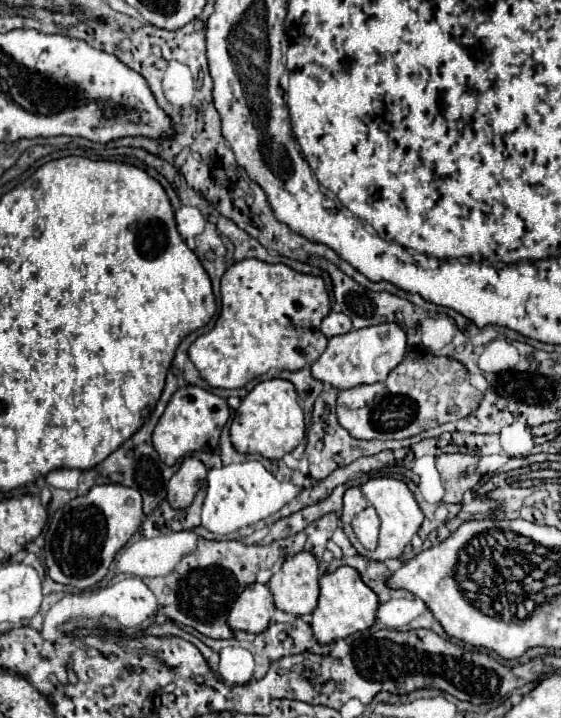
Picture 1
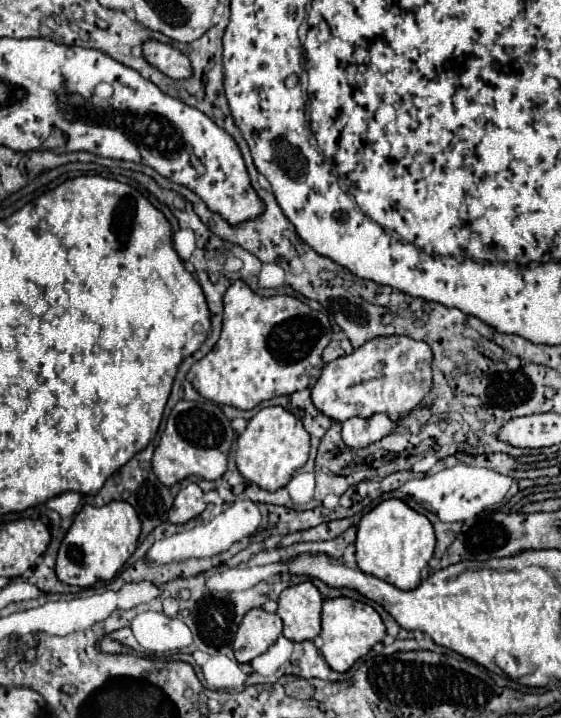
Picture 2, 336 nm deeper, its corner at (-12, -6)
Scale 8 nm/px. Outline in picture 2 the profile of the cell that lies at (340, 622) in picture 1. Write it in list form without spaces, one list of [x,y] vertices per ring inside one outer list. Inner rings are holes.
[[[336,597],[336,599],[324,599],[322,607],[322,633],[324,645],[320,653],[324,655],[326,663],[334,671],[348,671],[362,655],[366,655],[376,643],[380,643],[386,635],[386,627],[378,615],[378,611],[362,601],[354,601],[350,597]]]

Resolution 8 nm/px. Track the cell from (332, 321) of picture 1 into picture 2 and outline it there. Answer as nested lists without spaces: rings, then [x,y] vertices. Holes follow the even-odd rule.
[[[332,339],[332,341],[328,343],[328,347],[324,349],[324,355],[322,355],[322,357],[324,357],[326,363],[330,363],[330,361],[342,357],[342,355],[348,355],[352,349],[354,349],[354,347],[352,347],[352,343],[350,343],[348,339]]]

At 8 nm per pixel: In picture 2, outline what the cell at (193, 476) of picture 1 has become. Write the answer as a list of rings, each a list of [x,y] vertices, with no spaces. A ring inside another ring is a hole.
[[[194,481],[182,483],[182,489],[174,499],[174,505],[170,509],[168,519],[172,523],[186,523],[186,521],[198,517],[206,509],[202,495],[204,495],[204,491]]]

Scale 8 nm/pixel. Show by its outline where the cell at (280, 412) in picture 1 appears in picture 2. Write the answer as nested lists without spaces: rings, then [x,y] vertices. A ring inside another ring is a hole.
[[[280,405],[260,409],[250,421],[246,431],[236,441],[236,465],[246,481],[274,491],[286,487],[294,471],[308,461],[310,453],[310,435],[304,429],[302,421],[296,419],[290,411]]]

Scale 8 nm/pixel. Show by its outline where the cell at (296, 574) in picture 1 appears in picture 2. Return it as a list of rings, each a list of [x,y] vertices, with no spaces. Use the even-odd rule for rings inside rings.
[[[312,581],[286,587],[278,599],[278,615],[284,621],[284,637],[292,641],[314,639],[320,633],[322,595]]]

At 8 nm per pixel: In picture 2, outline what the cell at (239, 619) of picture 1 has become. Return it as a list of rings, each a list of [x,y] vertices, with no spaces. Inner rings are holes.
[[[252,609],[244,615],[236,639],[234,655],[240,663],[248,663],[254,657],[262,655],[278,637],[282,635],[282,619],[278,613],[268,613],[264,609]]]

